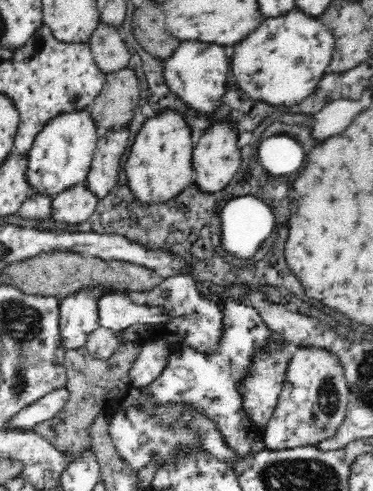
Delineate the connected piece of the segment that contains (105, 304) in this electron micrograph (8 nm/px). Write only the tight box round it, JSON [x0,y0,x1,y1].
[96,292,166,332]

